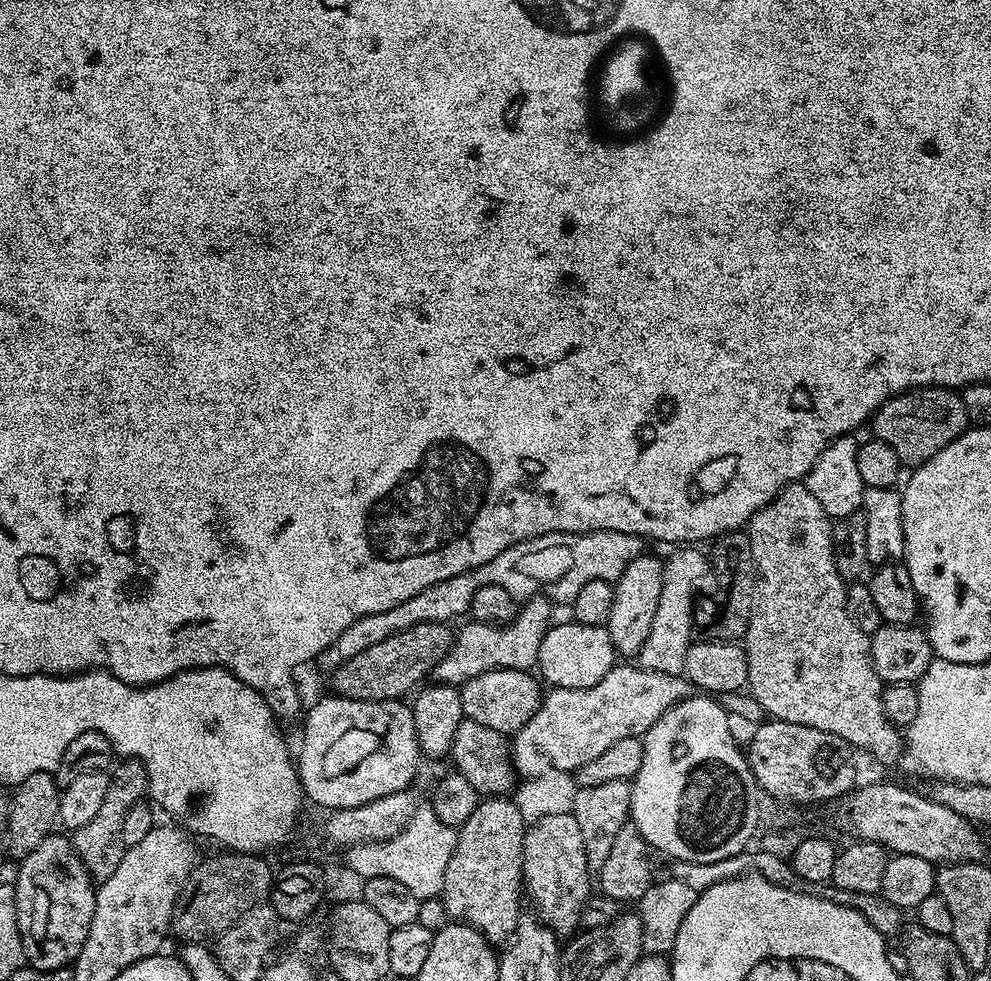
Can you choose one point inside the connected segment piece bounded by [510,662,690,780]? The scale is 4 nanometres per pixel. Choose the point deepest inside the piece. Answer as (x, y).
(572, 726)

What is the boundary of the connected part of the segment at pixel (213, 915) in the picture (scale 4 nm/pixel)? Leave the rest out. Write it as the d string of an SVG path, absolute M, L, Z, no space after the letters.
M220 850L209 860L201 859L186 878L176 899L171 935L190 944L212 942L231 924L238 922L238 918L251 912L272 891L274 868L264 858L251 852Z

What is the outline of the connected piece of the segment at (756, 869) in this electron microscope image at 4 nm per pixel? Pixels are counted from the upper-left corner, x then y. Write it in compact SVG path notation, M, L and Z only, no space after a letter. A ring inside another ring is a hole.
M748 848L738 855L724 860L718 860L712 863L686 862L682 860L673 861L670 865L669 875L678 881L686 882L686 886L697 892L697 894L709 889L710 886L717 885L718 882L732 880L735 877L747 874L757 874L764 876L768 882L774 882L784 889L794 890L795 893L806 894L808 897L822 898L823 901L832 902L834 905L846 906L847 908L857 909L864 918L870 922L885 939L892 939L901 933L905 925L905 913L899 905L892 904L887 897L879 893L857 894L852 890L842 890L832 881L824 882L806 882L804 878L799 878L794 874L791 863L782 857L779 853L766 851L763 848ZM904 915L904 916L903 916Z

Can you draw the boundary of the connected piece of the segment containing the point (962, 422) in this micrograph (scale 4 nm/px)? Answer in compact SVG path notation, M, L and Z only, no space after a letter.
M913 388L892 396L877 410L870 421L871 435L886 442L886 446L898 454L901 465L915 470L925 464L938 450L954 442L963 432L967 432L970 421L966 414L964 397L959 391L950 388Z

